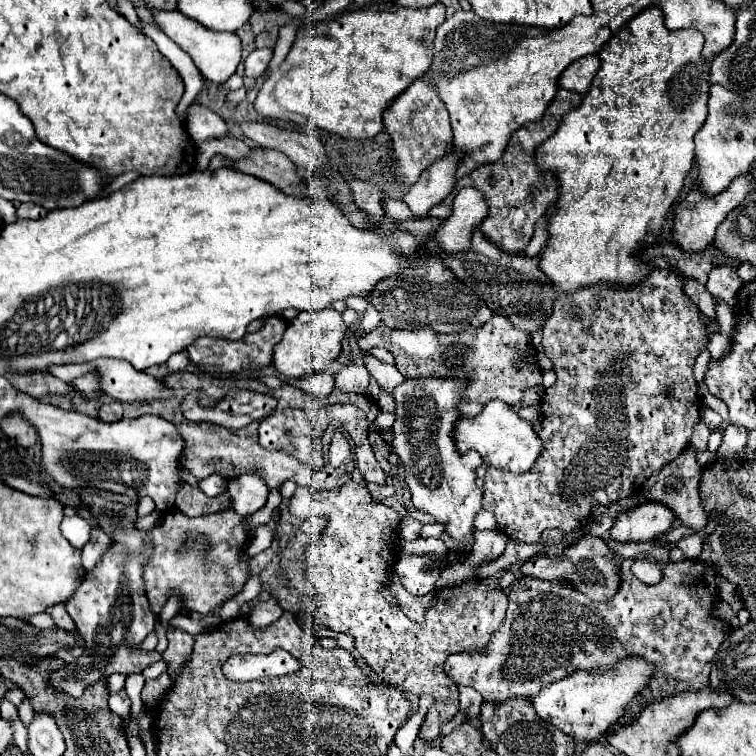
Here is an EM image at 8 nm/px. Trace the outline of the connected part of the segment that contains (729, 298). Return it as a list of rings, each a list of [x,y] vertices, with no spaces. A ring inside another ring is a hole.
[[[716,267],[716,269],[712,269],[710,275],[708,275],[708,283],[706,283],[706,289],[714,297],[724,299],[730,307],[736,305],[736,297],[738,297],[740,287],[742,287],[742,279],[738,277],[734,267]]]

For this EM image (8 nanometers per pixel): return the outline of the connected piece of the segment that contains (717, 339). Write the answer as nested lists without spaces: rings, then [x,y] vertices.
[[[715,333],[710,337],[707,348],[711,359],[719,359],[726,355],[729,350],[730,338],[722,333]]]

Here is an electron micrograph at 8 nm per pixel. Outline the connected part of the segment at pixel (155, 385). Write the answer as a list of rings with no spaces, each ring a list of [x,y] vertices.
[[[96,359],[92,363],[80,363],[80,365],[52,365],[52,369],[48,369],[54,377],[62,379],[66,385],[70,385],[70,389],[78,391],[74,381],[78,377],[84,377],[88,373],[96,373],[100,377],[100,393],[110,397],[112,401],[118,403],[132,403],[132,401],[152,401],[152,399],[160,399],[160,397],[170,397],[170,389],[162,385],[160,379],[144,373],[144,371],[136,371],[130,363],[126,361],[118,361],[118,359]]]

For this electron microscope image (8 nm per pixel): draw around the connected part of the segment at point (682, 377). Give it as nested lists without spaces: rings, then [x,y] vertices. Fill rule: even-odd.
[[[654,271],[644,281],[634,283],[634,285],[600,281],[598,285],[578,289],[572,295],[560,295],[558,301],[556,301],[556,305],[554,305],[552,317],[542,327],[542,345],[544,345],[546,355],[554,363],[554,371],[556,371],[558,379],[556,379],[556,383],[548,391],[544,391],[542,401],[540,401],[542,429],[540,429],[538,437],[541,439],[544,448],[542,455],[540,455],[540,461],[536,461],[536,465],[532,465],[532,469],[528,473],[522,473],[522,475],[494,471],[492,467],[488,467],[486,477],[484,477],[482,507],[486,511],[494,513],[496,523],[498,523],[498,529],[508,539],[522,541],[522,543],[538,543],[544,529],[562,529],[564,533],[572,533],[572,531],[576,531],[590,517],[592,507],[598,507],[598,505],[608,507],[610,503],[614,503],[618,499],[630,497],[632,491],[634,491],[634,487],[636,487],[636,483],[640,485],[652,473],[660,471],[666,463],[670,463],[672,459],[676,459],[688,447],[690,437],[692,437],[692,429],[700,421],[698,385],[696,385],[696,381],[692,377],[692,367],[694,367],[694,361],[696,361],[696,357],[700,355],[700,351],[702,351],[702,347],[706,343],[708,343],[708,337],[706,337],[706,327],[704,327],[704,323],[700,319],[700,311],[692,303],[692,299],[686,295],[682,279],[676,277],[672,271]],[[680,401],[684,401],[686,407],[678,407]]]

